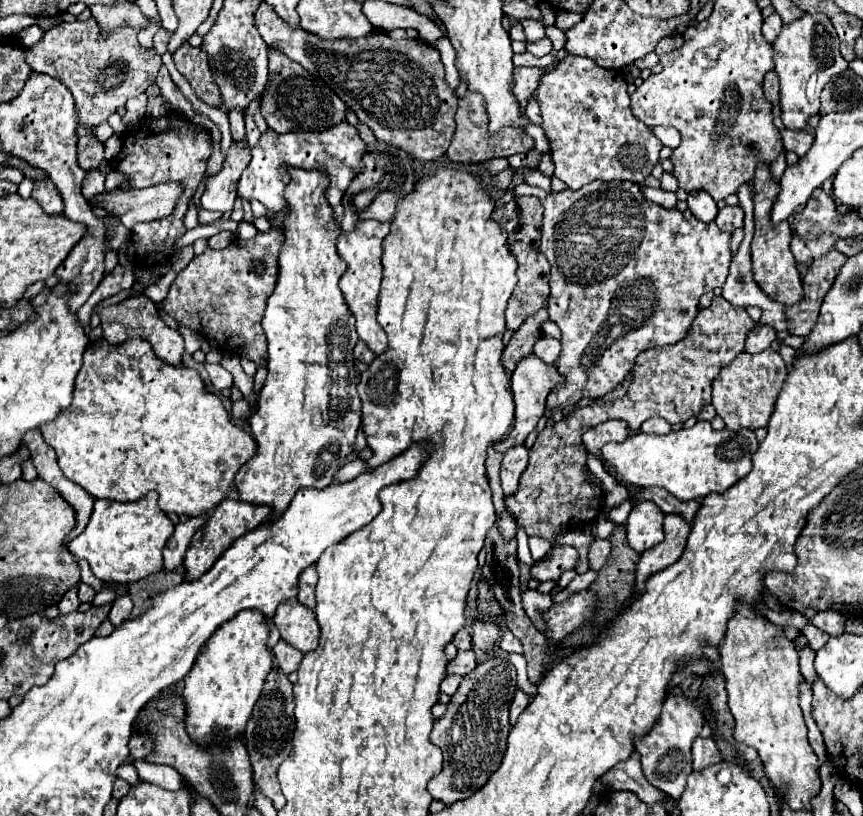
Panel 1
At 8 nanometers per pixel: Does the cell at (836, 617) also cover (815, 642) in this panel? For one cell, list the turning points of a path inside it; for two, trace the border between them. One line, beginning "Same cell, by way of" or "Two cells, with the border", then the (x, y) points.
Two cells, with the border (810, 621), (812, 624), (814, 624), (814, 626), (817, 629), (824, 631), (831, 637)

